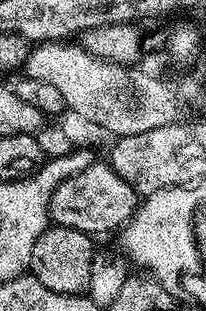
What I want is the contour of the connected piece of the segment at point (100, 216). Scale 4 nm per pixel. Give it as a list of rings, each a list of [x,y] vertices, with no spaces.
[[[96,162],[88,166],[80,174],[72,174],[56,190],[50,199],[50,219],[57,227],[71,228],[91,234],[98,232],[114,232],[130,223],[135,212],[138,211],[140,197],[128,186],[109,163]]]

